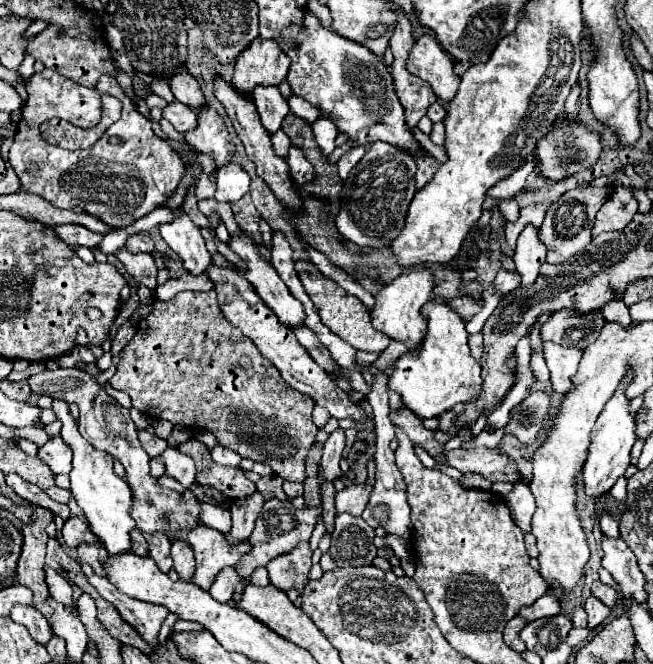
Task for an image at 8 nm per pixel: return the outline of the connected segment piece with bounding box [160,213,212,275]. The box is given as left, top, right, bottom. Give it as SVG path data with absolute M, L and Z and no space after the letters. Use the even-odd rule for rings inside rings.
M186 213L174 217L172 223L160 225L160 235L166 245L182 259L184 269L192 275L206 275L212 265L212 257L204 245L200 235L200 227L196 227Z

